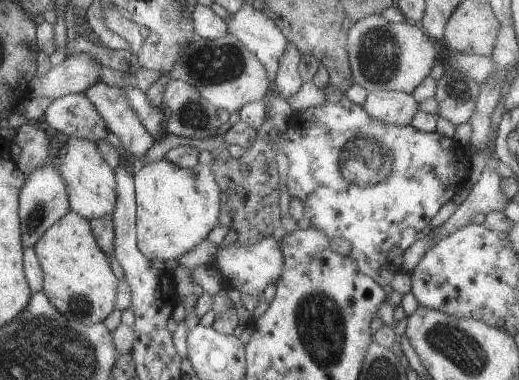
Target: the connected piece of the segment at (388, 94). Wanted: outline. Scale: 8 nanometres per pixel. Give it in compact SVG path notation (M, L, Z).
M401 91L370 92L362 106L371 118L395 126L409 125L419 110L413 95Z

